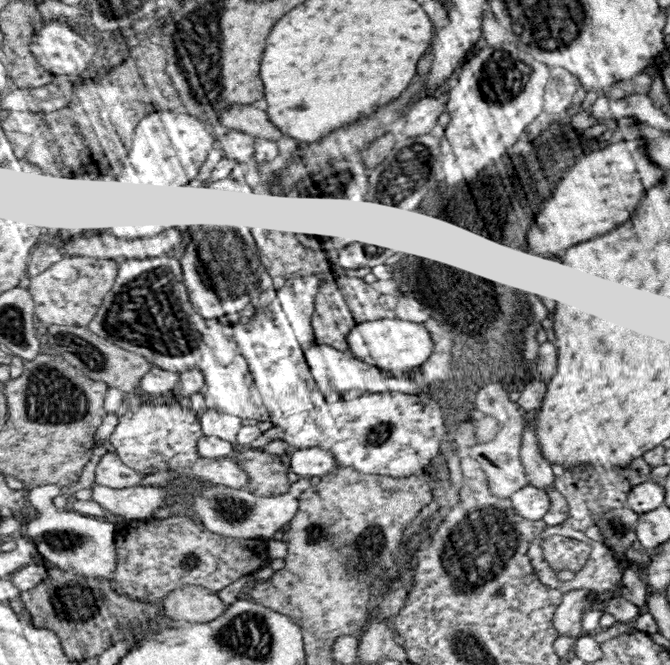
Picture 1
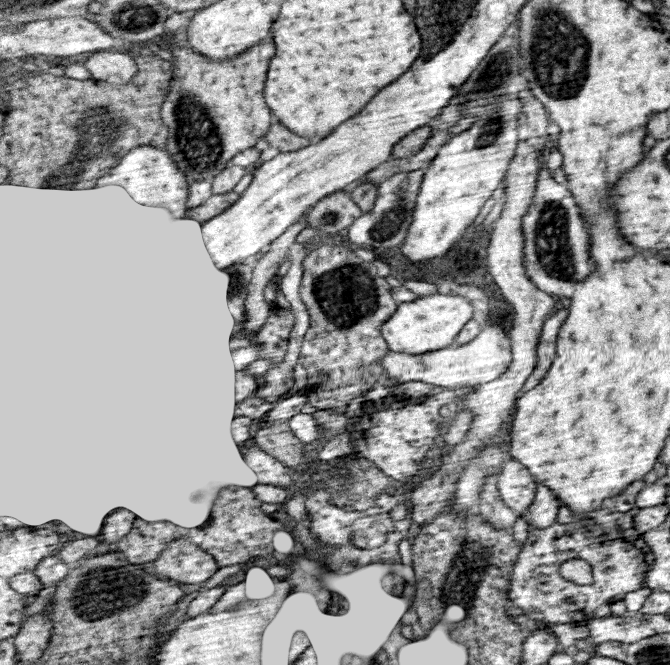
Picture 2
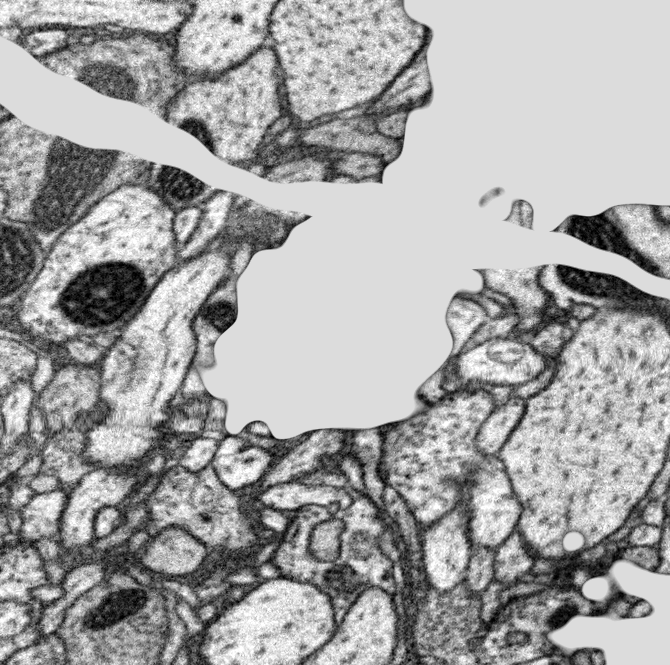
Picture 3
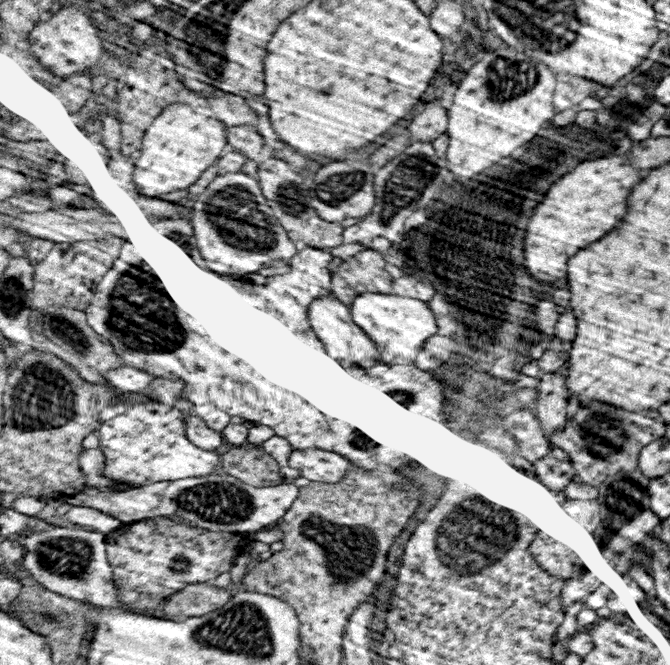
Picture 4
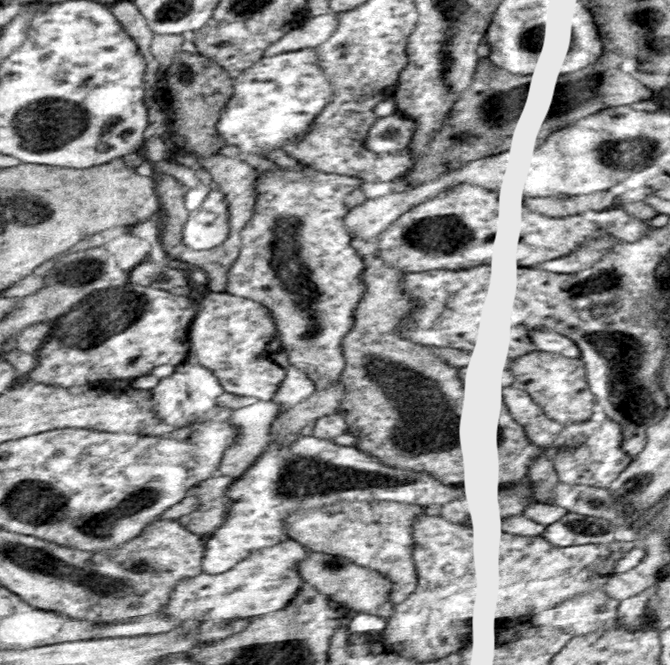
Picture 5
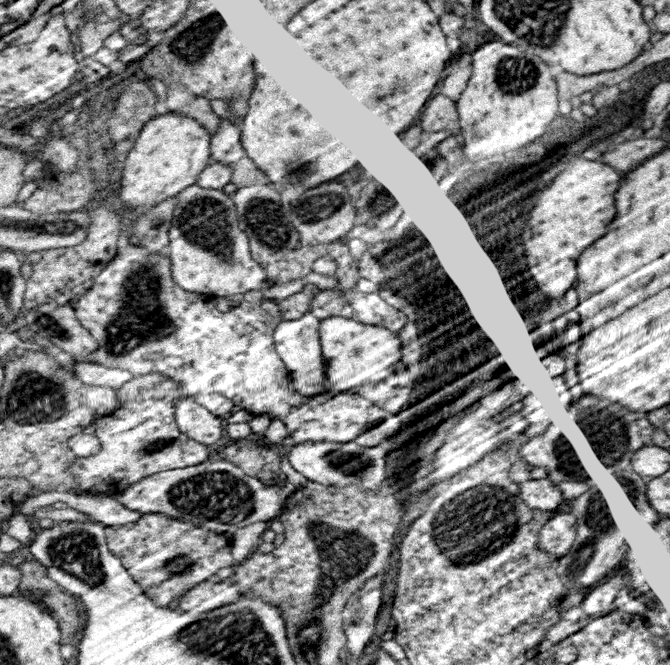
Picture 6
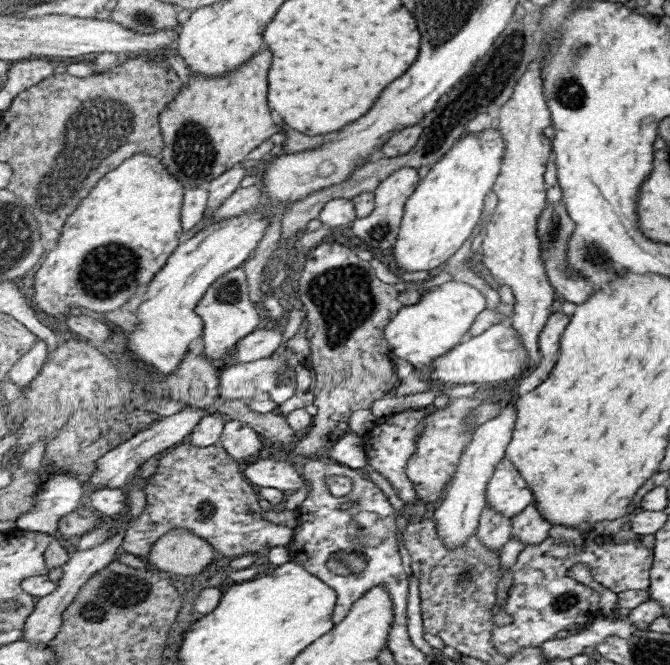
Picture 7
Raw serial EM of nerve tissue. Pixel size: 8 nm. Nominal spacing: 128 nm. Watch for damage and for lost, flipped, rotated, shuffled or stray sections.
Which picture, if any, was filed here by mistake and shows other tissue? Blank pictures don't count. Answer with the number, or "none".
5

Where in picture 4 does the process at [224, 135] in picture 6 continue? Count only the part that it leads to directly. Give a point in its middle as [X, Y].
[247, 140]

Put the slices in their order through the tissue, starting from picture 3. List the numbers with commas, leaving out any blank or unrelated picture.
3, 7, 2, 1, 4, 6

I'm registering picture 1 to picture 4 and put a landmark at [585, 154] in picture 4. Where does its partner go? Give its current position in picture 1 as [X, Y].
[582, 146]

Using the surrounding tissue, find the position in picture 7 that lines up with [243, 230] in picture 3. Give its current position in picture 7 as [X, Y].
[246, 221]

